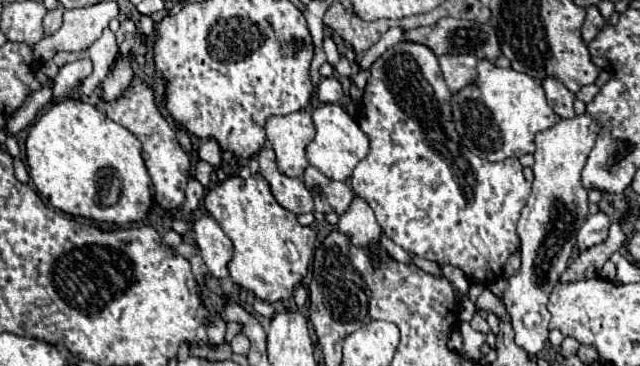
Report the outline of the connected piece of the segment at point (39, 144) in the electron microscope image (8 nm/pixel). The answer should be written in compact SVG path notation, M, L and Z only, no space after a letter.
M77 99L55 103L29 127L25 149L37 191L63 213L115 225L145 219L153 195L151 177L141 157L141 141L97 107Z

